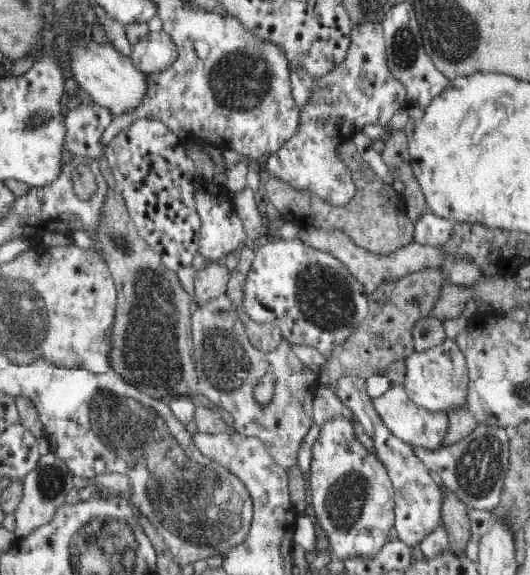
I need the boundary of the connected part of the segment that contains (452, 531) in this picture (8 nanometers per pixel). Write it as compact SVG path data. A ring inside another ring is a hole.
M442 487L442 490L441 523L442 530L446 532L449 551L454 555L464 555L466 546L473 536L467 514L468 506L446 487Z

